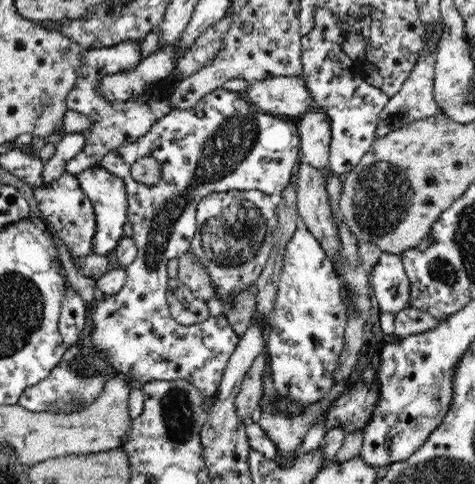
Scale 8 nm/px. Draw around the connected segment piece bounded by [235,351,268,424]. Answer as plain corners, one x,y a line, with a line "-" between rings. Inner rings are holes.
263,351
257,356
252,366
245,372
235,398
235,411
245,424
256,421
259,402
262,398
262,372
268,368
267,355

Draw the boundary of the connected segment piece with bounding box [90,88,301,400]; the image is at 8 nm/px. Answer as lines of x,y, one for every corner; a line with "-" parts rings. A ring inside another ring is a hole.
227,89
214,90
204,96
190,110
172,110
159,118
148,134
136,143
126,144
108,154
100,165
122,177
128,191
128,221
132,223
132,239
138,245
136,258
126,267
126,284
116,295
100,295
92,307
93,318
90,340
100,350
105,350
108,360
120,374
134,385
142,386
150,380
186,379
200,389
207,400
219,390
222,375
239,338
228,319
210,316
200,326
185,327
172,318
167,303
166,263
191,250
191,240
199,226
195,217
200,199
212,193
227,190
261,190
276,198
294,180
295,162
300,160
300,137
297,120
262,112
245,100
246,92
232,93
-
142,156
154,156
162,163
162,178
158,184
146,186
131,177
131,166

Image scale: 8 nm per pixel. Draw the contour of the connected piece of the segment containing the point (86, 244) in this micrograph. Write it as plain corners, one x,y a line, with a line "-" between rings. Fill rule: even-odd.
66,171
56,182
34,189
34,198
42,216
53,224
59,240
66,244
72,258
86,258
94,254
94,234
96,234
96,211
92,201
84,194
76,175

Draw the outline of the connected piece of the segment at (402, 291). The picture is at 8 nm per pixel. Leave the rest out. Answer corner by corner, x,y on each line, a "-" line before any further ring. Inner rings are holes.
383,252
379,261
370,268
370,282
373,288
373,298
378,302
379,312
396,314
402,308
409,306
410,284
401,255

